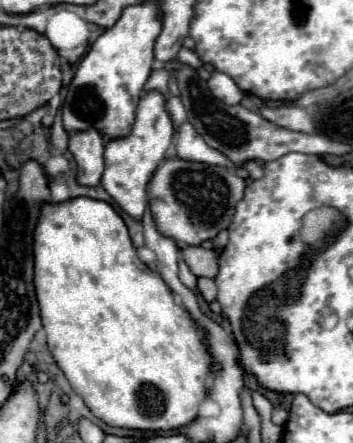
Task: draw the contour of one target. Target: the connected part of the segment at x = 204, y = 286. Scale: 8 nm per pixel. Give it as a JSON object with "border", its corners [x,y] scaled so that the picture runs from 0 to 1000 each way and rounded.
{"border":[[[564,628],[558,632],[558,655],[569,659],[569,668],[586,677],[586,682],[603,682],[609,668],[615,668],[615,646],[603,632],[592,628]]]}

